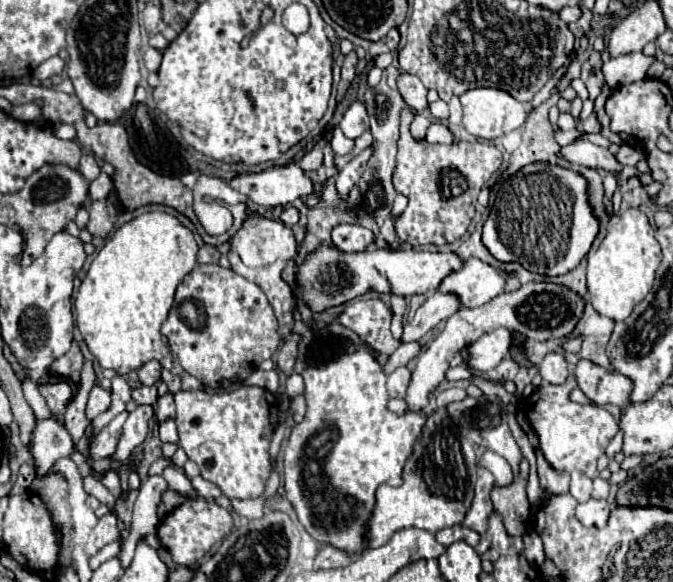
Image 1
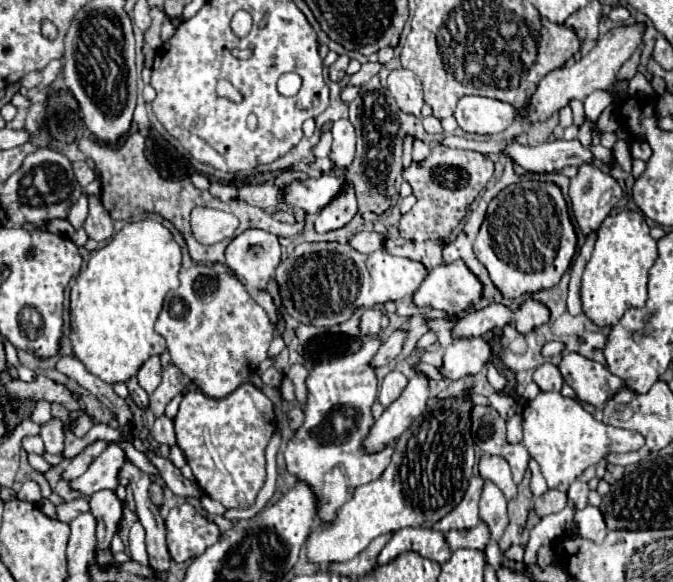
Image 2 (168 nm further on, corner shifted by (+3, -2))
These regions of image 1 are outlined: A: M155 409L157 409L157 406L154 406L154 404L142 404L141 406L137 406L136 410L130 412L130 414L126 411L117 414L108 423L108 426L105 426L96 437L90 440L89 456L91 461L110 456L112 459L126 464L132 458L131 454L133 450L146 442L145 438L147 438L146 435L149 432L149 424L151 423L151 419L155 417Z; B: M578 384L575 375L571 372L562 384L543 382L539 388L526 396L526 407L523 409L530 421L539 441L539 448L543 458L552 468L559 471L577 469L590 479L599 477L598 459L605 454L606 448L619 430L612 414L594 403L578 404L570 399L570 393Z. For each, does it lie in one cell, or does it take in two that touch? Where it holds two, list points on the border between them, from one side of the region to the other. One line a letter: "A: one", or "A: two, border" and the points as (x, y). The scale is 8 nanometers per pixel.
A: two, border (129, 414), (122, 424), (121, 435), (111, 456)
B: one

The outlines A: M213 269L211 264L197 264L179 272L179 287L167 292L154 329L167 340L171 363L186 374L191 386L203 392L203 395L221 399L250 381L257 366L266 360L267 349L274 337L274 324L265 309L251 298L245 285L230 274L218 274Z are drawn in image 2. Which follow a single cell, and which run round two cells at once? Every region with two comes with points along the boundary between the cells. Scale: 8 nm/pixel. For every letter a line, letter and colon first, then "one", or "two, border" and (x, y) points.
A: one

